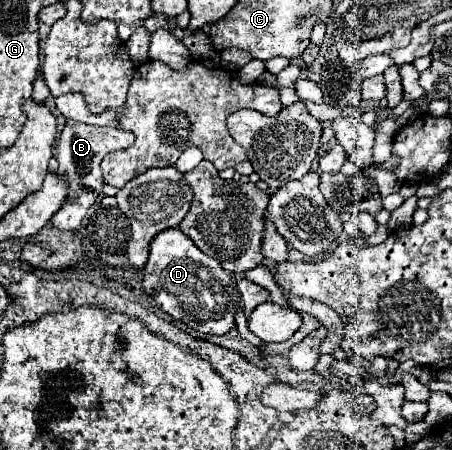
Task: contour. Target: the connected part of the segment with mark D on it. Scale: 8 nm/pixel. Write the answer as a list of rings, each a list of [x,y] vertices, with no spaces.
[[[178,228],[160,232],[150,244],[150,258],[144,266],[144,290],[154,298],[156,306],[186,326],[216,336],[228,334],[236,322],[234,314],[242,306],[234,296],[230,274],[216,260],[210,260],[196,244]]]

